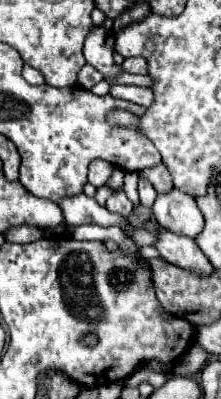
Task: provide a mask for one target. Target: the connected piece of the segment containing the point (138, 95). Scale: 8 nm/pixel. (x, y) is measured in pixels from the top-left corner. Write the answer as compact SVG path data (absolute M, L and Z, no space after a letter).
M112 84L110 86L110 94L114 98L130 100L130 102L146 106L146 108L152 104L152 92L150 92L150 88L142 88L142 86L118 86L118 84Z

